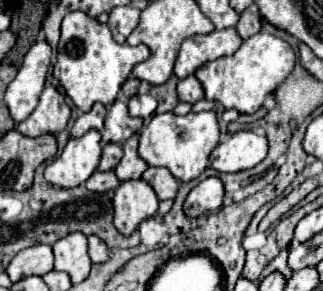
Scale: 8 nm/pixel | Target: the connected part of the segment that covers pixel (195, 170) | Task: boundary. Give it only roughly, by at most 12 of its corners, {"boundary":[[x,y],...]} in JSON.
{"boundary":[[215,111],[153,115],[139,157],[189,183],[219,143]]}

